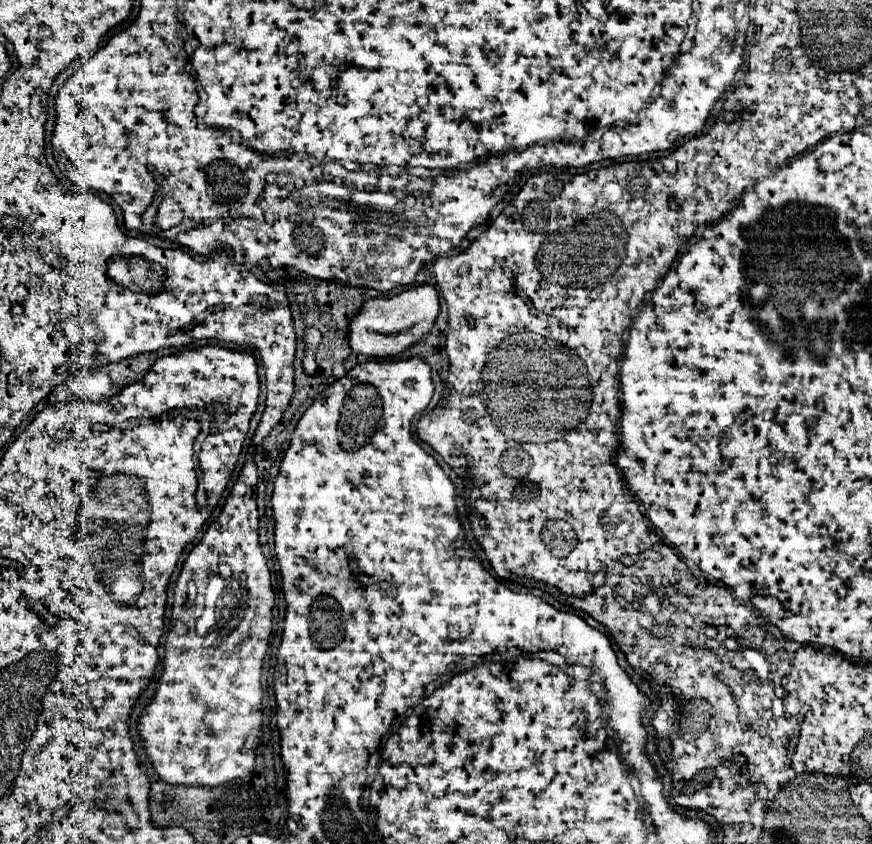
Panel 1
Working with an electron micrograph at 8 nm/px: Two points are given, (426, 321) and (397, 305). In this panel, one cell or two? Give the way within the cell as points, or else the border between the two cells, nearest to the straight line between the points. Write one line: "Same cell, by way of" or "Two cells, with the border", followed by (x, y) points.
Same cell, by way of (417, 309)

